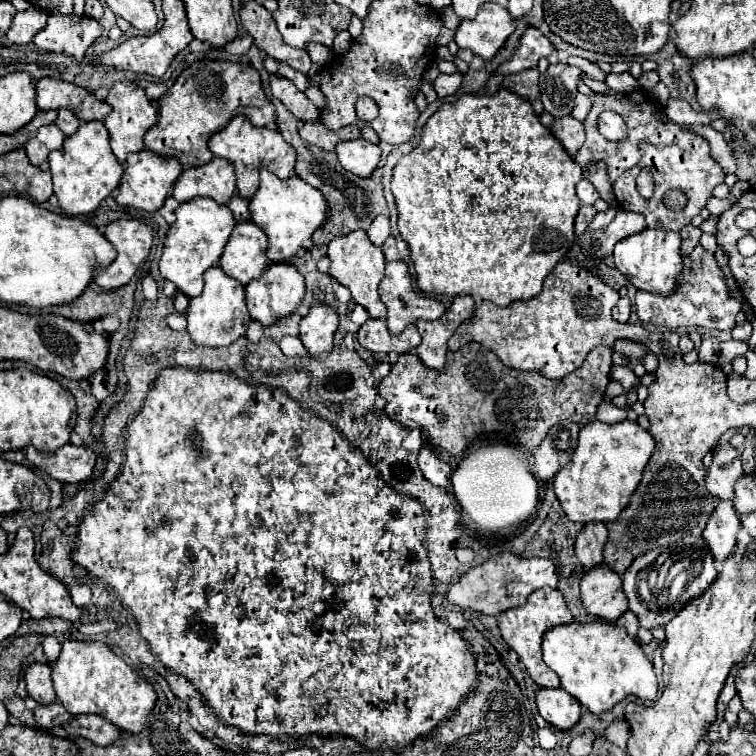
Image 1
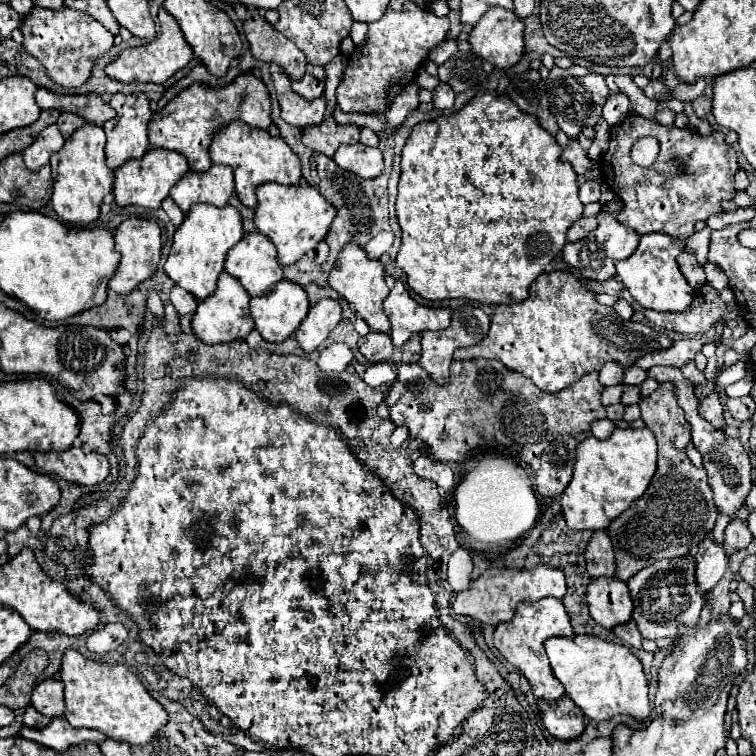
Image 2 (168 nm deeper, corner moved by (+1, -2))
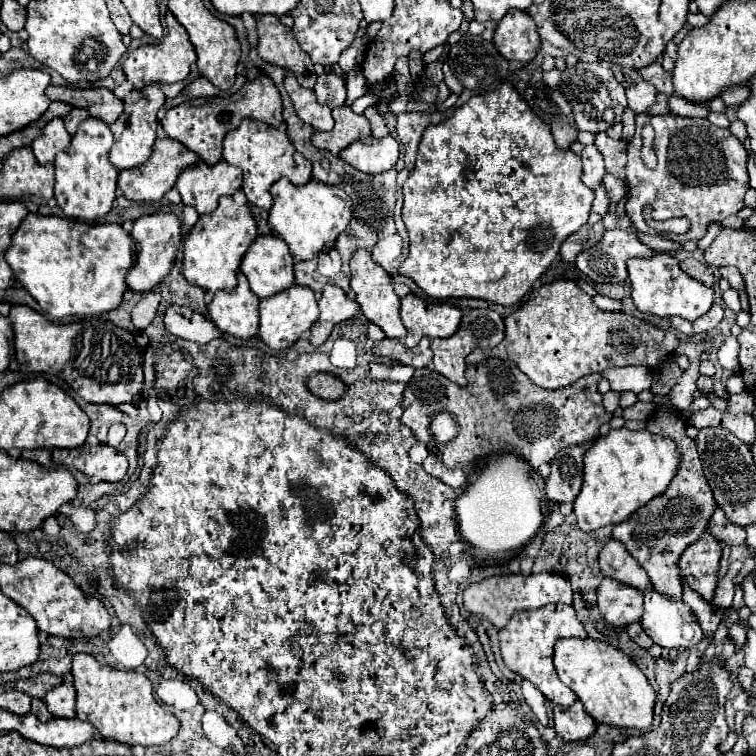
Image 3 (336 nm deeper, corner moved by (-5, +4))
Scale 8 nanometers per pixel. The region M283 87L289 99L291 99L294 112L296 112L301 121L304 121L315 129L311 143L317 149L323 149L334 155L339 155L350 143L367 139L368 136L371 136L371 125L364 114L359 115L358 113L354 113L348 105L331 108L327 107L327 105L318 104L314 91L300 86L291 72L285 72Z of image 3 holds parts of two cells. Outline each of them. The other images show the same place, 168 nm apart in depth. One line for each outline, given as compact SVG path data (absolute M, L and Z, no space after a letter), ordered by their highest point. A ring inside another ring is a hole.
M285 72L283 87L301 121L319 131L328 132L334 128L331 107L318 104L314 91L300 86L291 72Z
M348 105L331 108L334 128L328 132L315 130L311 143L317 149L339 155L350 143L371 136L371 125L364 114L354 113Z

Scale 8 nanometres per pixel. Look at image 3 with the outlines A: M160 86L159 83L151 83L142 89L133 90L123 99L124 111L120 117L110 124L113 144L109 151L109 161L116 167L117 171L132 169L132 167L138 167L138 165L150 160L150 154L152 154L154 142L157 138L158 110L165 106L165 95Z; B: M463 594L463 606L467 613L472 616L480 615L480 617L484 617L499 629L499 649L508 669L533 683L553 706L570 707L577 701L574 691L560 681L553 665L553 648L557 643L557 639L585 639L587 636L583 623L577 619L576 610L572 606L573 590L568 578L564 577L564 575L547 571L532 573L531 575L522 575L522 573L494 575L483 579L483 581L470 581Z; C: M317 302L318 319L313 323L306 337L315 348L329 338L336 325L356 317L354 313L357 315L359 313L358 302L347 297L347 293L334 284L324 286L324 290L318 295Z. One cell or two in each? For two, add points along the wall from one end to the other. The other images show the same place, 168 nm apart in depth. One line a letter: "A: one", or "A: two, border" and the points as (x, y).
A: one
B: two, border (571, 604), (553, 602), (540, 607), (518, 610), (499, 629)
C: one

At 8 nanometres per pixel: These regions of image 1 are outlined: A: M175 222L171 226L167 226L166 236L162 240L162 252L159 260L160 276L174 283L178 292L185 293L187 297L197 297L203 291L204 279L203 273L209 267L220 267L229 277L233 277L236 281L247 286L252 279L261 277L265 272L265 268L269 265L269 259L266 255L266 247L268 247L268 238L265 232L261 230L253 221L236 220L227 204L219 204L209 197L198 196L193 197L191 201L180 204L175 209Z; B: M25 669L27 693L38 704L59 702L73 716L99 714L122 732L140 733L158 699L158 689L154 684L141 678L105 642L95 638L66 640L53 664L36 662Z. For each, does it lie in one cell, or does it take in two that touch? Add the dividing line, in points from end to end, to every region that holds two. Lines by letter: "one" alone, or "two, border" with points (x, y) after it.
A: two, border (236, 220), (218, 256), (217, 264)
B: two, border (50, 664), (53, 683), (56, 701)

